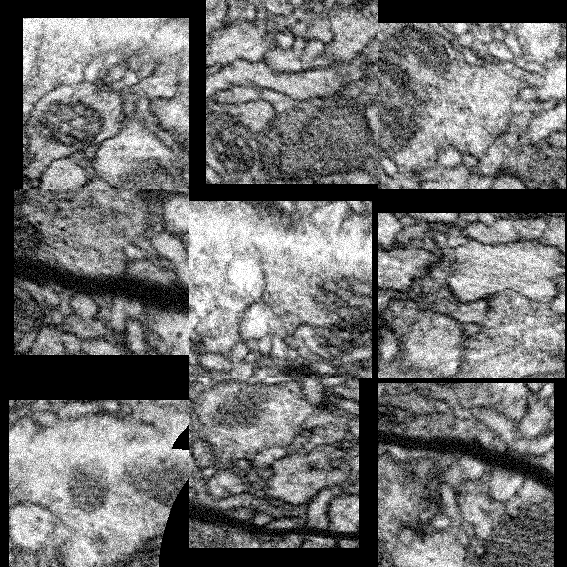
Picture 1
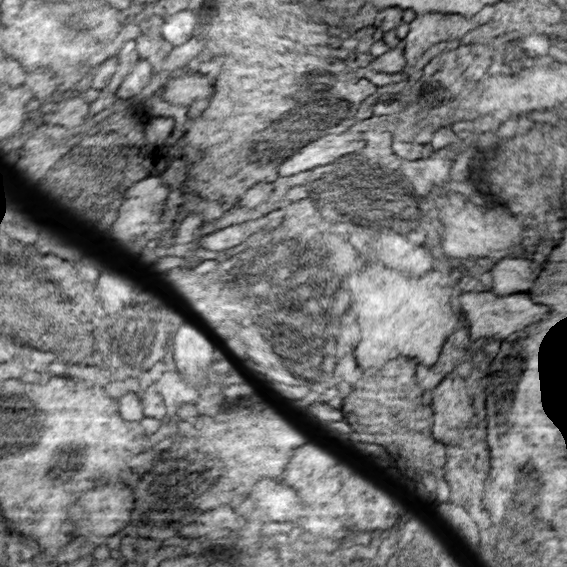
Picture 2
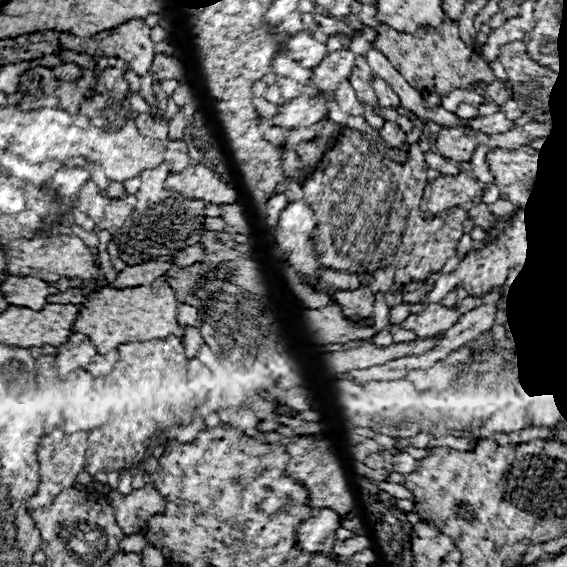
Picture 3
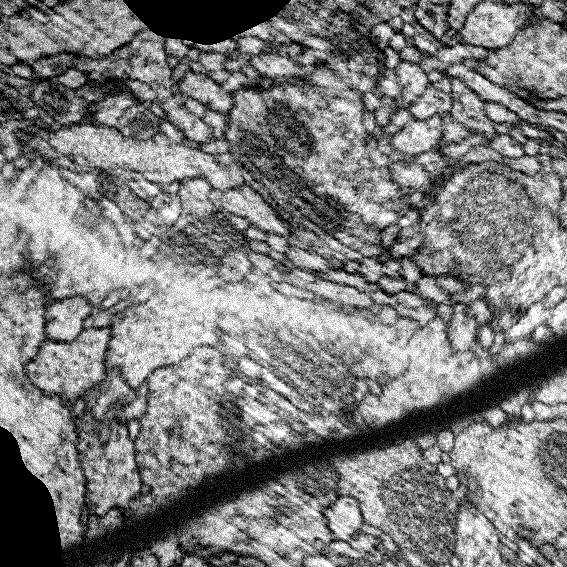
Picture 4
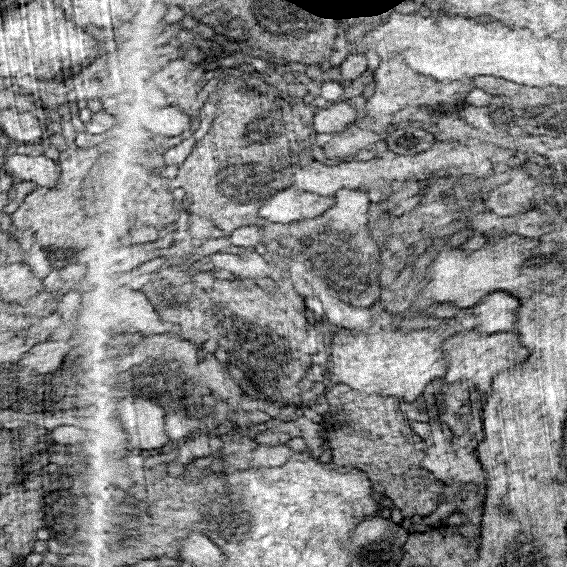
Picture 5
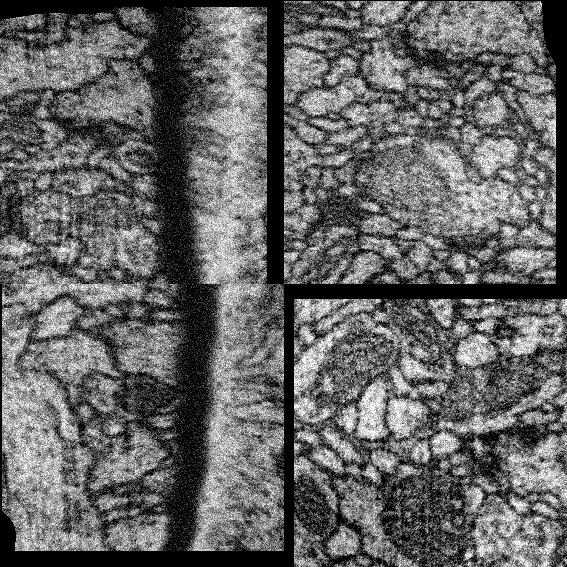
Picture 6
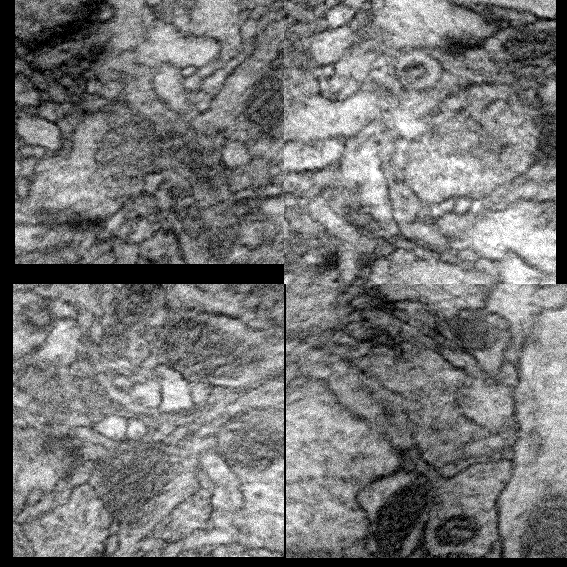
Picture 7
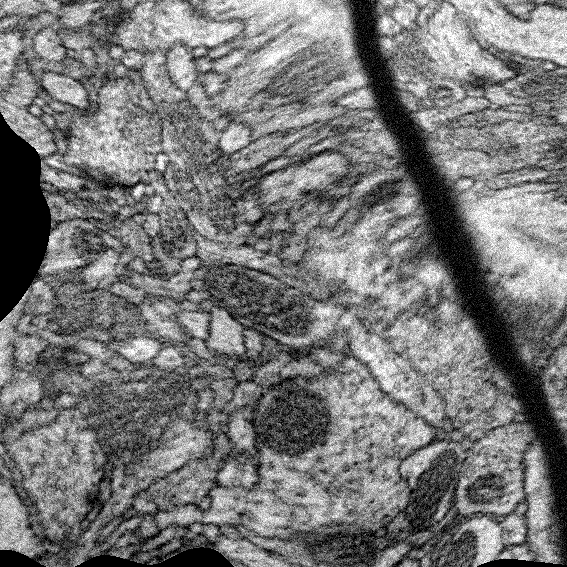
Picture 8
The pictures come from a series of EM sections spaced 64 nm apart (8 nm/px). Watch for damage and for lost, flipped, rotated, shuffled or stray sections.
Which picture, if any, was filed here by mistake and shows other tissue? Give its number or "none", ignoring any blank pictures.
none

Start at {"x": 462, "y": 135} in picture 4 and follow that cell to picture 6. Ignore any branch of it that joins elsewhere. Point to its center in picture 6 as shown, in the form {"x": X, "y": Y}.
{"x": 358, "y": 115}

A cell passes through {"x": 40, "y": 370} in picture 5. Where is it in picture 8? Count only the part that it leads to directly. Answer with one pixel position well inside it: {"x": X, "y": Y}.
{"x": 99, "y": 274}

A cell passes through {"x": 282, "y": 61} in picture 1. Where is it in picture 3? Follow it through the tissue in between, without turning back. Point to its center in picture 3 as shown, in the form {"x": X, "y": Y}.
{"x": 432, "y": 321}

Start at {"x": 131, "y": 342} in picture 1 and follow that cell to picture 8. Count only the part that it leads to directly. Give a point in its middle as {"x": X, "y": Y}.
{"x": 232, "y": 140}

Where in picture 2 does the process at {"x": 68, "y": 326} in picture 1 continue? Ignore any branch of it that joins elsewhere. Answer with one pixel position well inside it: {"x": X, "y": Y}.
{"x": 235, "y": 217}

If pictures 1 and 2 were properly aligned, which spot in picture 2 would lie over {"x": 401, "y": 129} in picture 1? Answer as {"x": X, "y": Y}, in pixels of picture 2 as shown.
{"x": 289, "y": 351}

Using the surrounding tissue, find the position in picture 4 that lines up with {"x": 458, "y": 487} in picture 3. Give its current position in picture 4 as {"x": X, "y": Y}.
{"x": 491, "y": 464}

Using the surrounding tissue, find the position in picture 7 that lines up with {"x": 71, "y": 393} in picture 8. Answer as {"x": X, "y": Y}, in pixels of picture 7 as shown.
{"x": 80, "y": 473}

